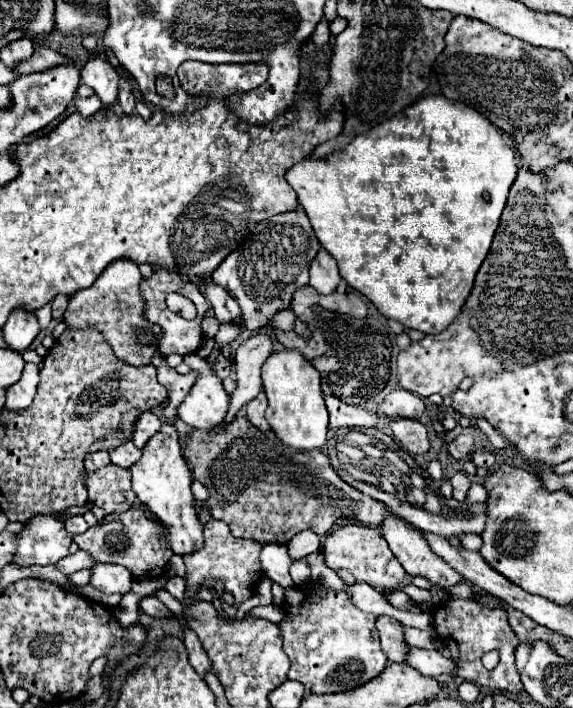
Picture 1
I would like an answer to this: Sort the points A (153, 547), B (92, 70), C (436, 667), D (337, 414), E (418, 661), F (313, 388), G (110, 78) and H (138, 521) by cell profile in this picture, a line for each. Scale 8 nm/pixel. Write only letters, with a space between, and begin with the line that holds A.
A H
B G
C E
D
F

